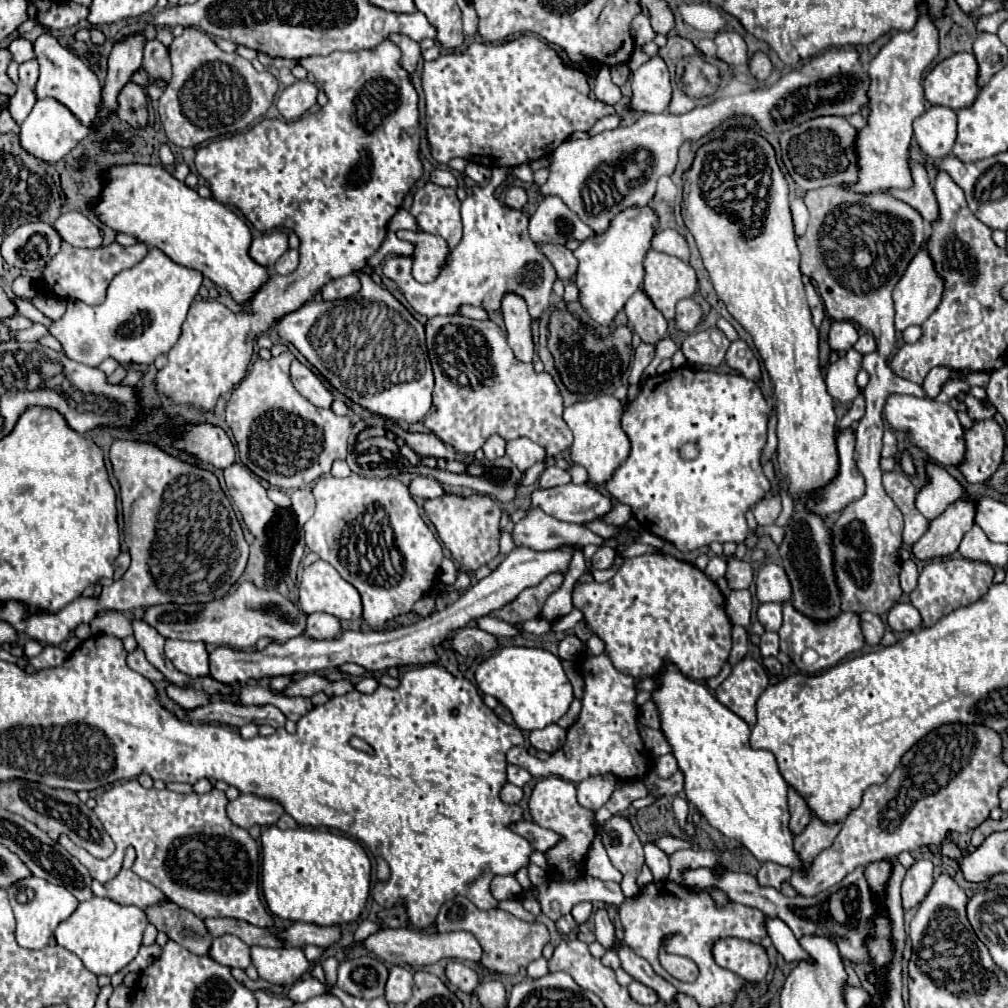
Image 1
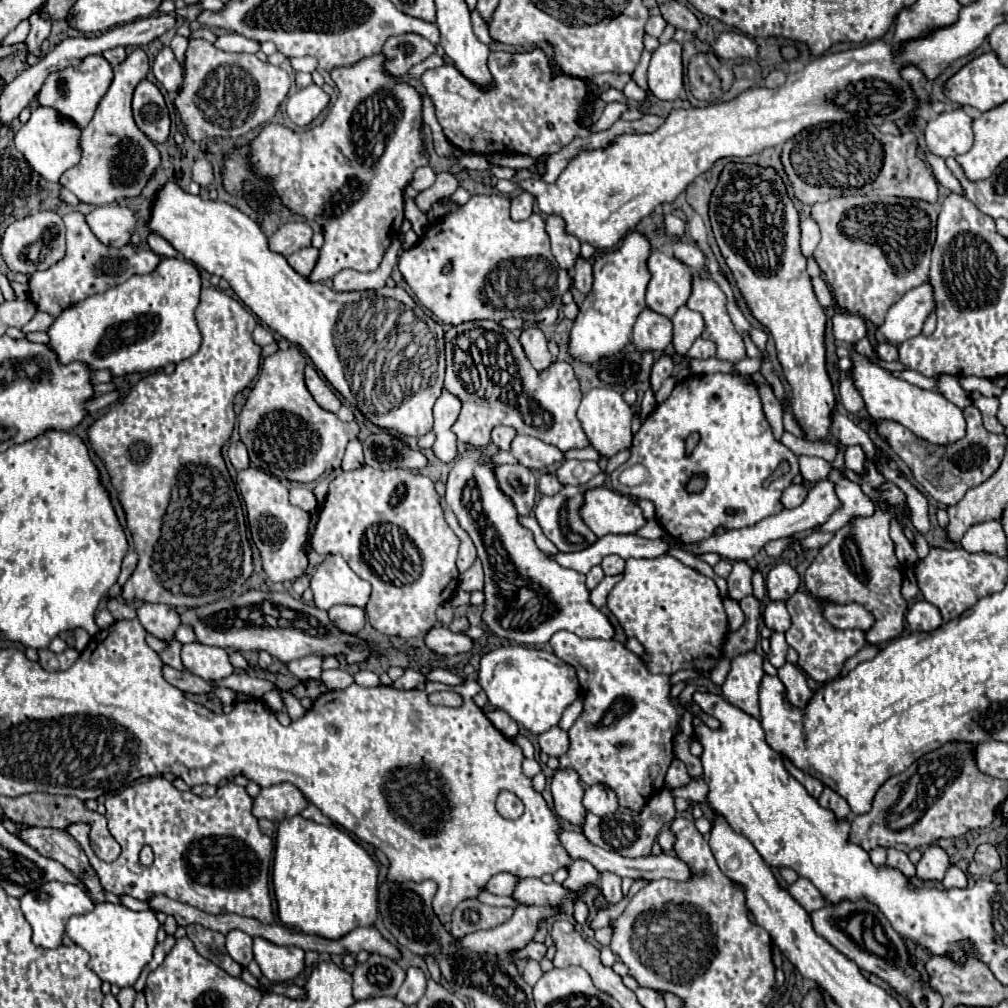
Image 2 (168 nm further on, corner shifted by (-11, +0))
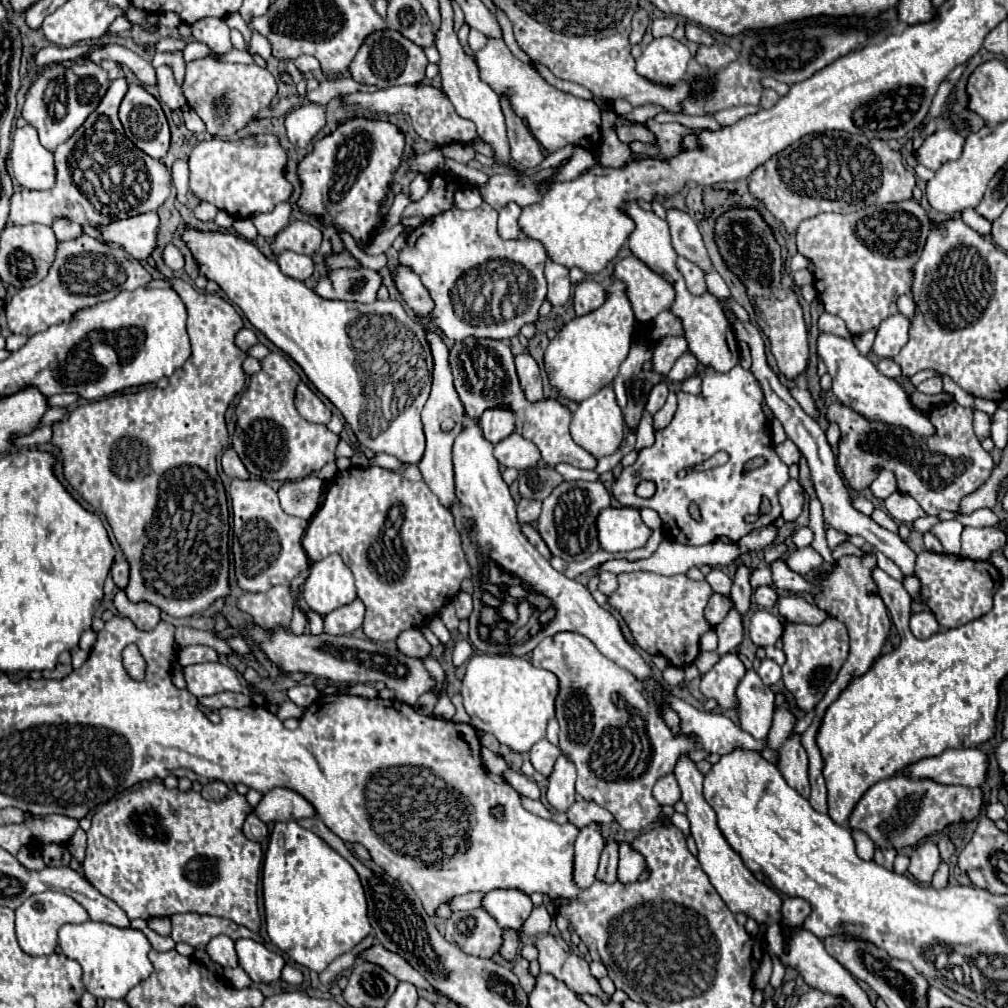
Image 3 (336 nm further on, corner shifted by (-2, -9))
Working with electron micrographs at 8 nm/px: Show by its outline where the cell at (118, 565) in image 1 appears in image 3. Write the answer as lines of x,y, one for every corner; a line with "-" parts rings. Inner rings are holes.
127,561
115,563
113,569
111,569
111,575
113,575
113,581
119,589
127,587
127,583
129,583
129,563

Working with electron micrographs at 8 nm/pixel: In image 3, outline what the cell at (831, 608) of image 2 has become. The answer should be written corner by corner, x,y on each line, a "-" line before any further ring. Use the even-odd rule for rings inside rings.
785,595
779,597
777,601
777,609
779,615
789,621
789,623
807,623
807,625
819,625
827,613
821,611
819,607
807,603
805,599
801,599
799,595

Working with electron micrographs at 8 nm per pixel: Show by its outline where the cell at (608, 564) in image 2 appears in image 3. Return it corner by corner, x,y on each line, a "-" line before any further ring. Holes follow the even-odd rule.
603,571
603,573
599,575
599,591
609,597
615,589
617,589
617,575
613,575
613,573
609,573
609,571

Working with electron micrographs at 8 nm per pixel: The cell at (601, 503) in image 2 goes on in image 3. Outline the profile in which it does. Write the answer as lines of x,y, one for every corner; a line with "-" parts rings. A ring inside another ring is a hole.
609,507
601,511
597,519
597,529
601,549
609,553
645,547
651,537
651,529
643,523
639,511
633,507

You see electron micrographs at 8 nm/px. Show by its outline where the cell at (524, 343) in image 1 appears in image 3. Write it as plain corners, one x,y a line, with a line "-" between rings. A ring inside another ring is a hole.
521,353
515,357
515,367
517,367
517,377
523,389
523,395
529,401
541,401
543,399
543,385
541,385
541,373
535,363
535,359
527,353

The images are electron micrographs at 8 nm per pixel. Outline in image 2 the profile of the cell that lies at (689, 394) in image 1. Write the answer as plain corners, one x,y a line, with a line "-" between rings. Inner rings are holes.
718,372
696,374
678,382
672,394
642,422
634,434
628,462
618,466
610,474
610,480
616,492
628,494
634,500
650,500
656,510
656,520
668,536
680,542
702,542
718,526
740,530
778,514
782,510
782,490
790,486
796,474
798,458
774,440
756,388
742,382
742,376
-
690,432
698,432
700,442
688,458
684,442
-
634,464
648,468
646,482
632,488
622,486
618,476
-
782,464
786,464
784,470
780,470
-
698,472
706,474
706,484
700,492
688,494
684,490
686,480

